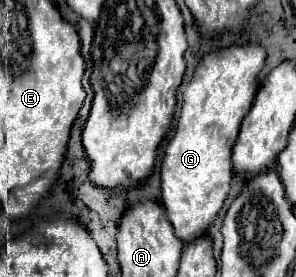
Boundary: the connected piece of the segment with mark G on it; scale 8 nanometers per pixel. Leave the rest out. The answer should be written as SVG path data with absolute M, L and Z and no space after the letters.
M261 45L225 47L207 53L197 63L193 79L183 91L177 127L165 147L161 163L163 207L181 241L193 241L203 235L223 207L233 179L231 149L241 119L247 115L255 99L257 75L263 69L263 63L265 49Z

